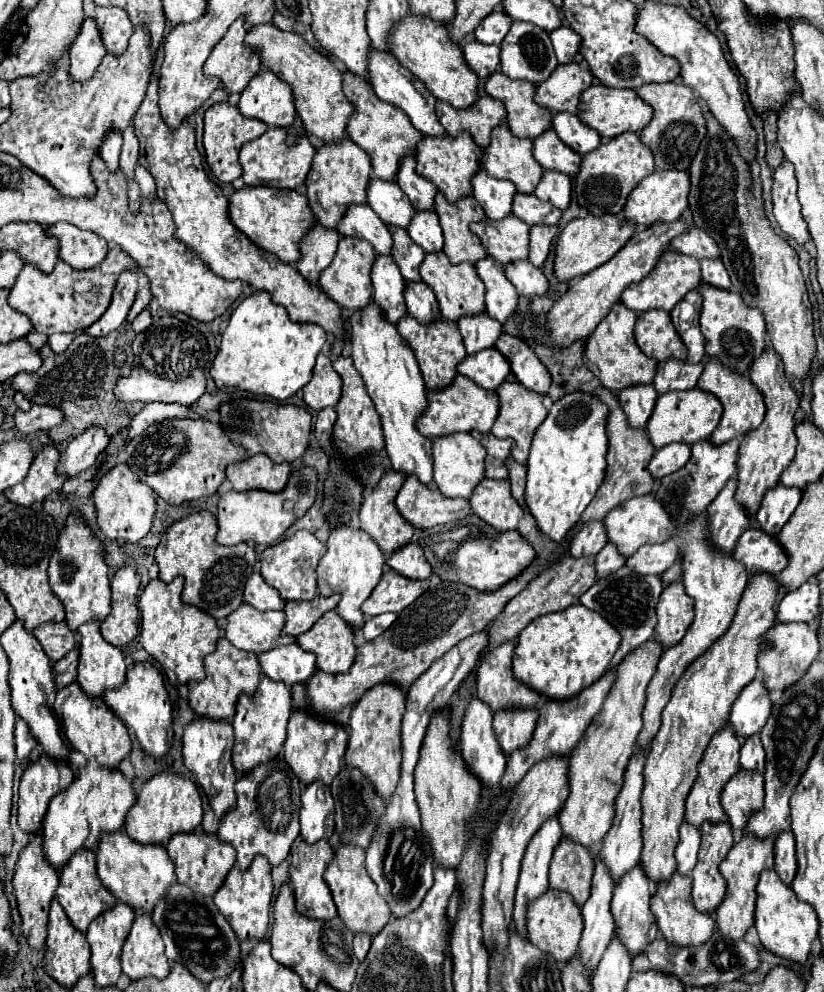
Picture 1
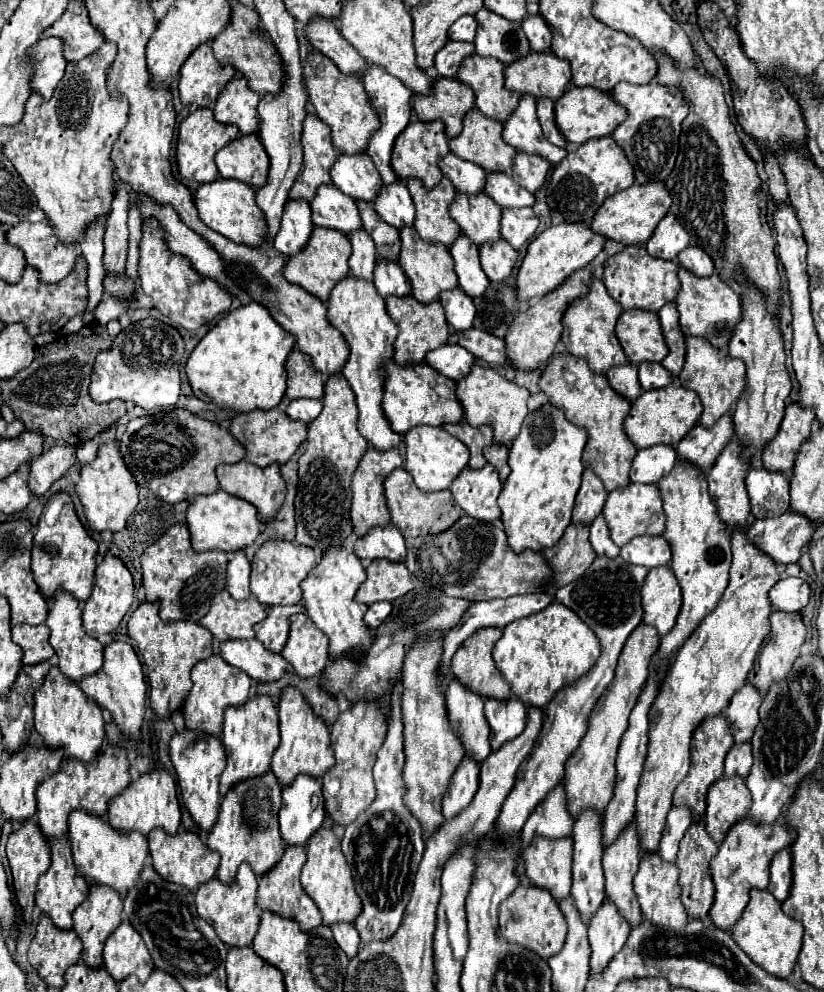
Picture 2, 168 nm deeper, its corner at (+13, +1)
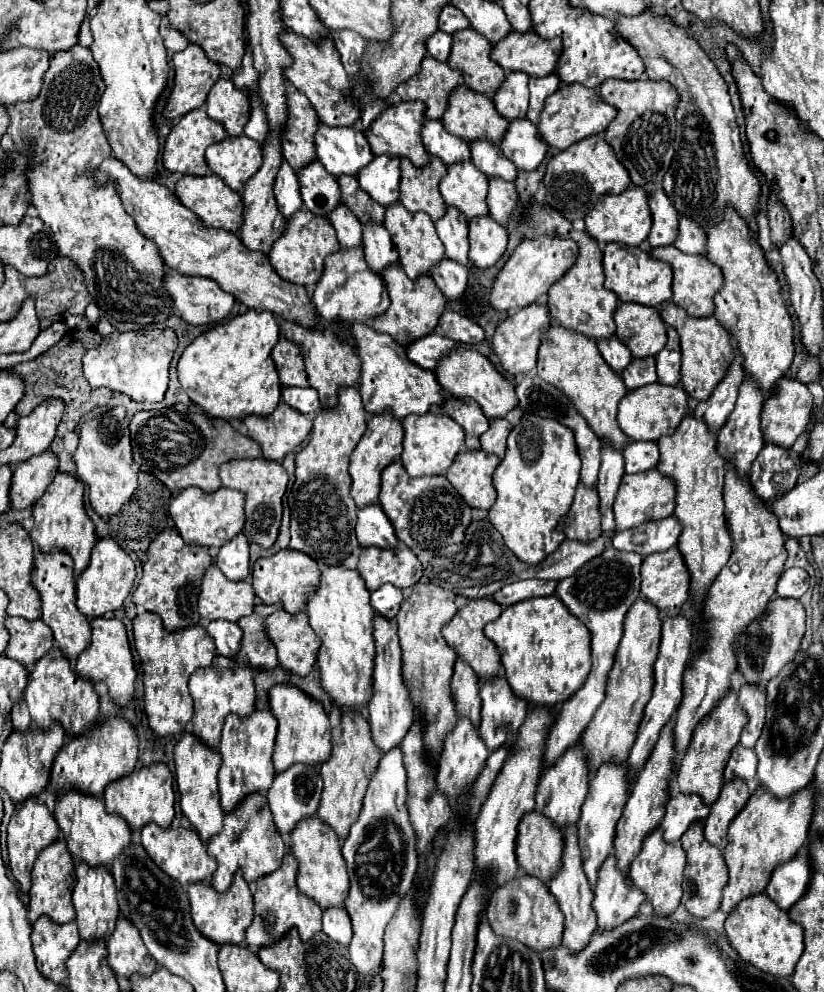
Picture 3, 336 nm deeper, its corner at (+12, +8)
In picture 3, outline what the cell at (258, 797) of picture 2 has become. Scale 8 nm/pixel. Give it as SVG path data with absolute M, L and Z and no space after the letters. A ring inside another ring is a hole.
M253 793L233 813L225 815L225 827L207 843L207 853L217 861L217 871L213 873L211 885L219 893L229 889L237 871L243 871L243 879L247 879L247 883L253 883L259 877L273 873L281 865L281 859L285 855L285 843L273 825L265 795Z

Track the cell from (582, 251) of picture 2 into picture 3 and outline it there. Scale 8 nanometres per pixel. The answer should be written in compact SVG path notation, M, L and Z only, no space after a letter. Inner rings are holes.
M537 237L537 239L527 239L521 241L507 263L499 269L493 285L491 285L491 295L489 303L497 311L517 311L523 309L531 303L535 303L541 295L549 291L549 287L565 275L565 271L573 265L577 257L577 245L571 239L561 239L561 237Z

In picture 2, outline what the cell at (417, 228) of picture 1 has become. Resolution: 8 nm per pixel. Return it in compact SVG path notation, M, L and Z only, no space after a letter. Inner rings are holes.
M406 182L382 186L380 196L376 198L374 210L386 224L398 230L402 230L404 226L414 226L416 208L414 208L412 196L408 194Z

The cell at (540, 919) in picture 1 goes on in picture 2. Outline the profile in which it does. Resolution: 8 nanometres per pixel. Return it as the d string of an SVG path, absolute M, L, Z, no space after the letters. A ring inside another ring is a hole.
M522 882L500 906L500 932L508 942L516 942L546 960L558 954L566 940L566 918L548 890L540 890L530 882Z

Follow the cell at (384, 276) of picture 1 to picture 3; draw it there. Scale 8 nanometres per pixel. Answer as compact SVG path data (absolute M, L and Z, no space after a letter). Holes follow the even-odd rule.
M341 205L341 207L337 207L337 211L331 211L327 215L327 219L337 233L337 241L341 247L353 249L353 247L361 245L361 223L353 215L353 211L349 211L345 205Z

